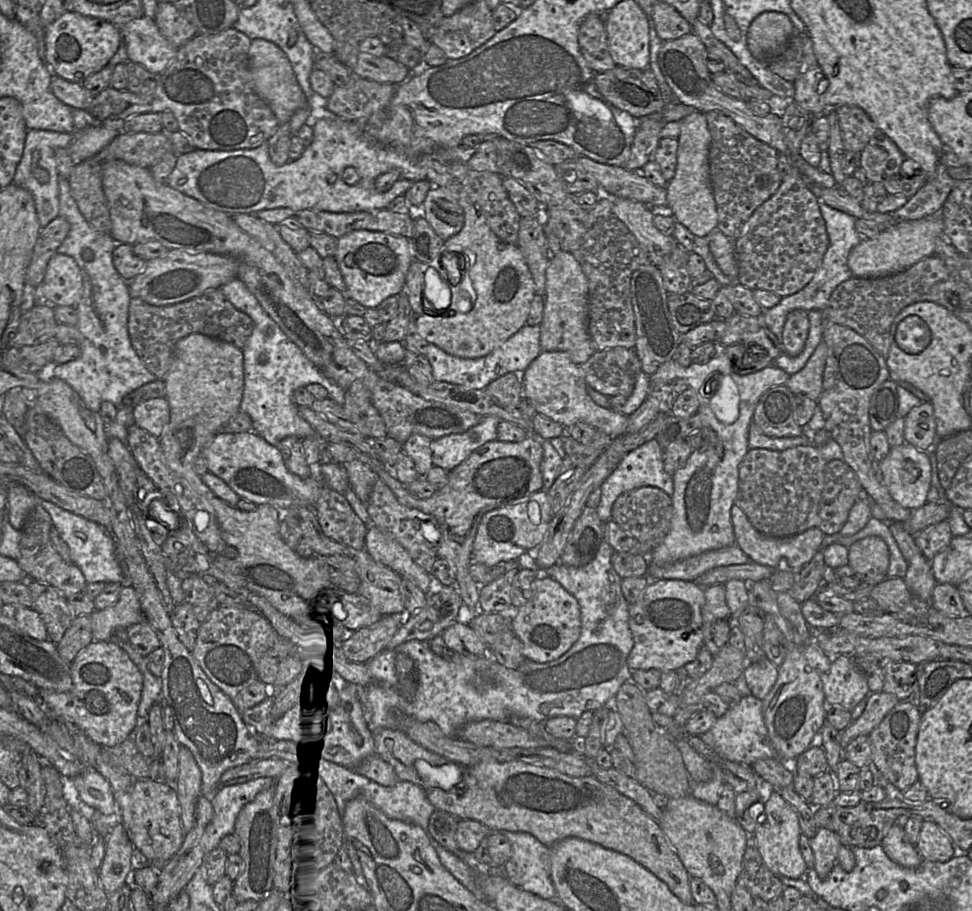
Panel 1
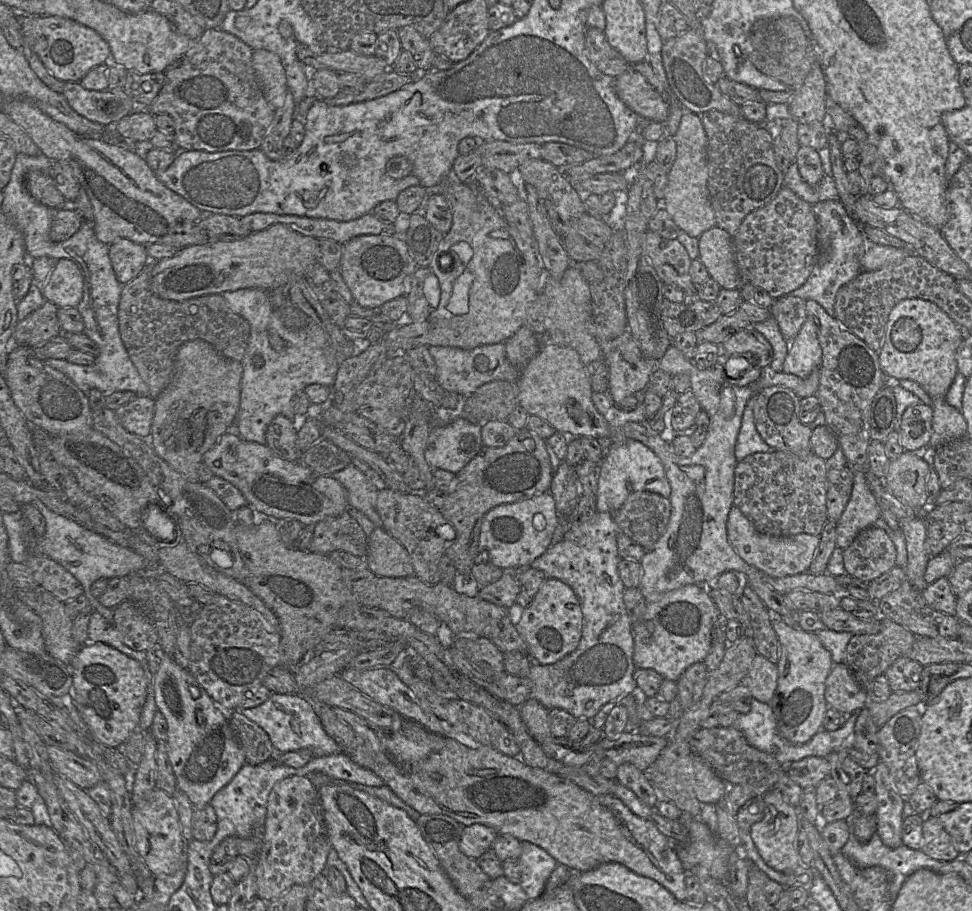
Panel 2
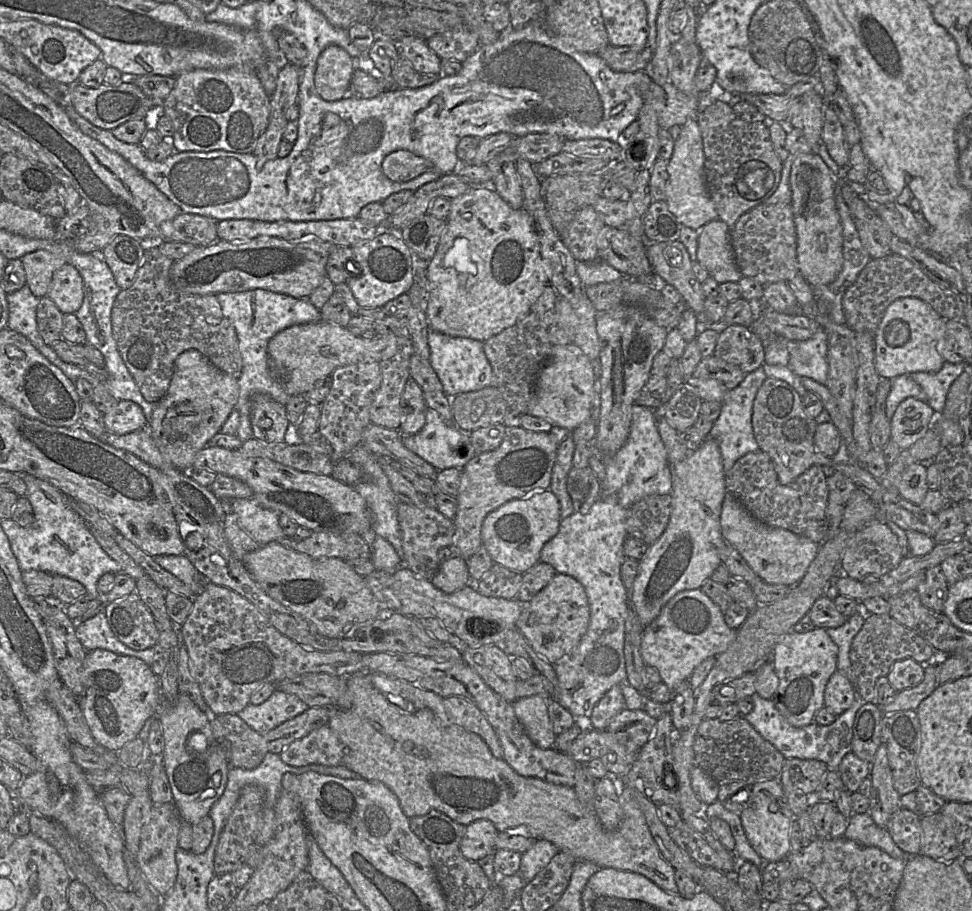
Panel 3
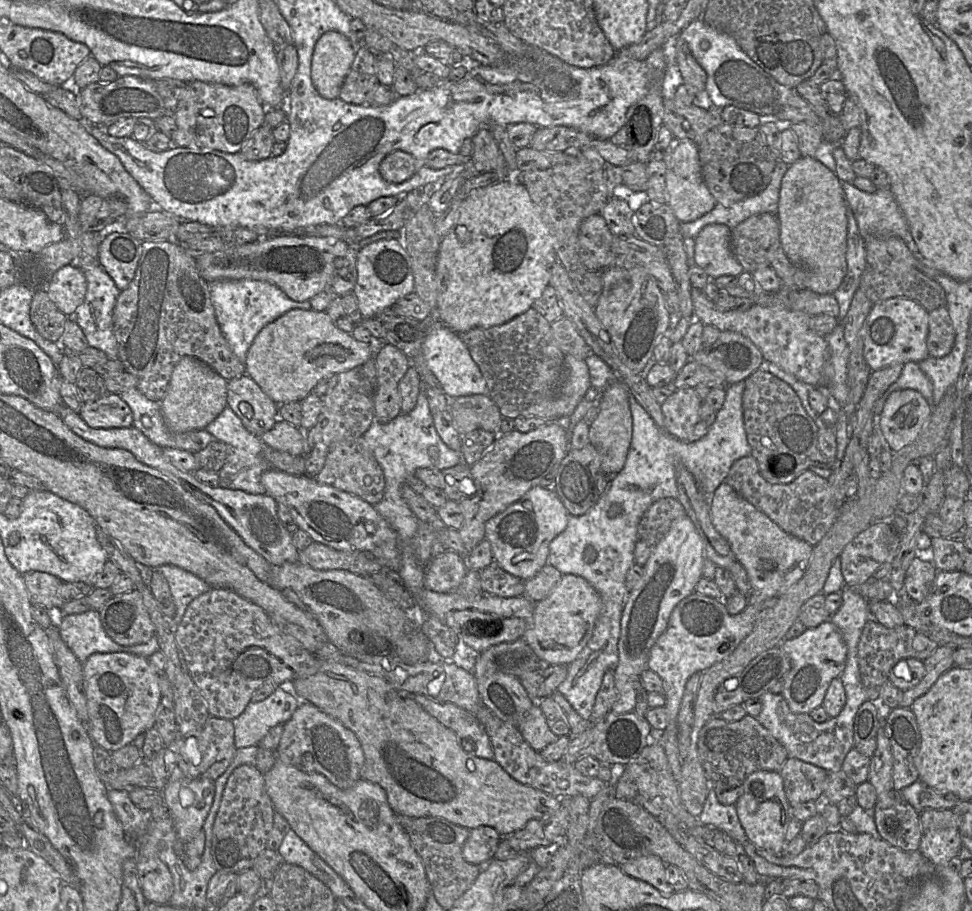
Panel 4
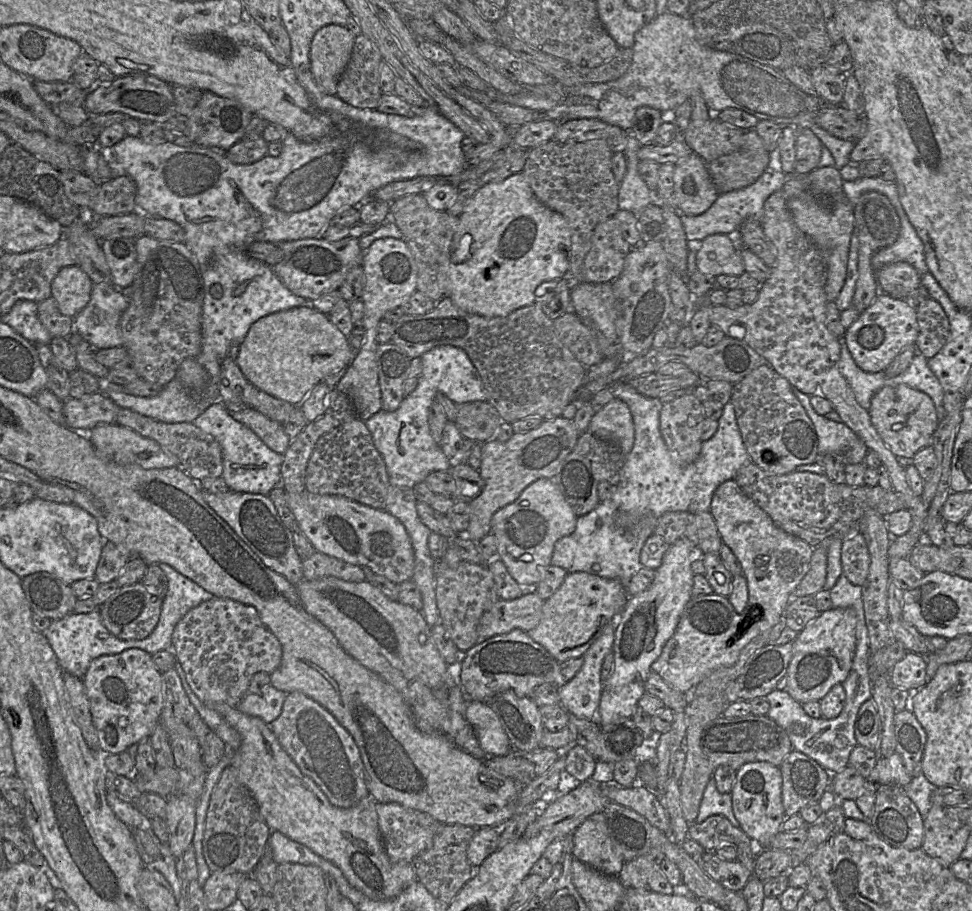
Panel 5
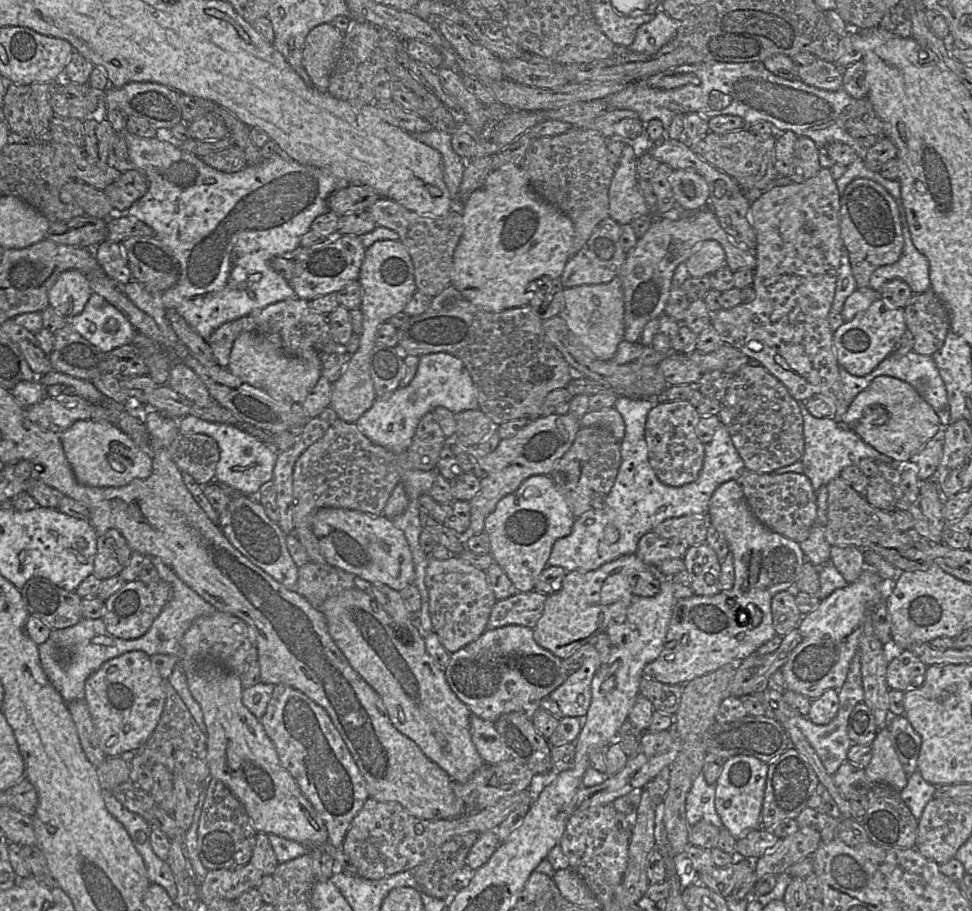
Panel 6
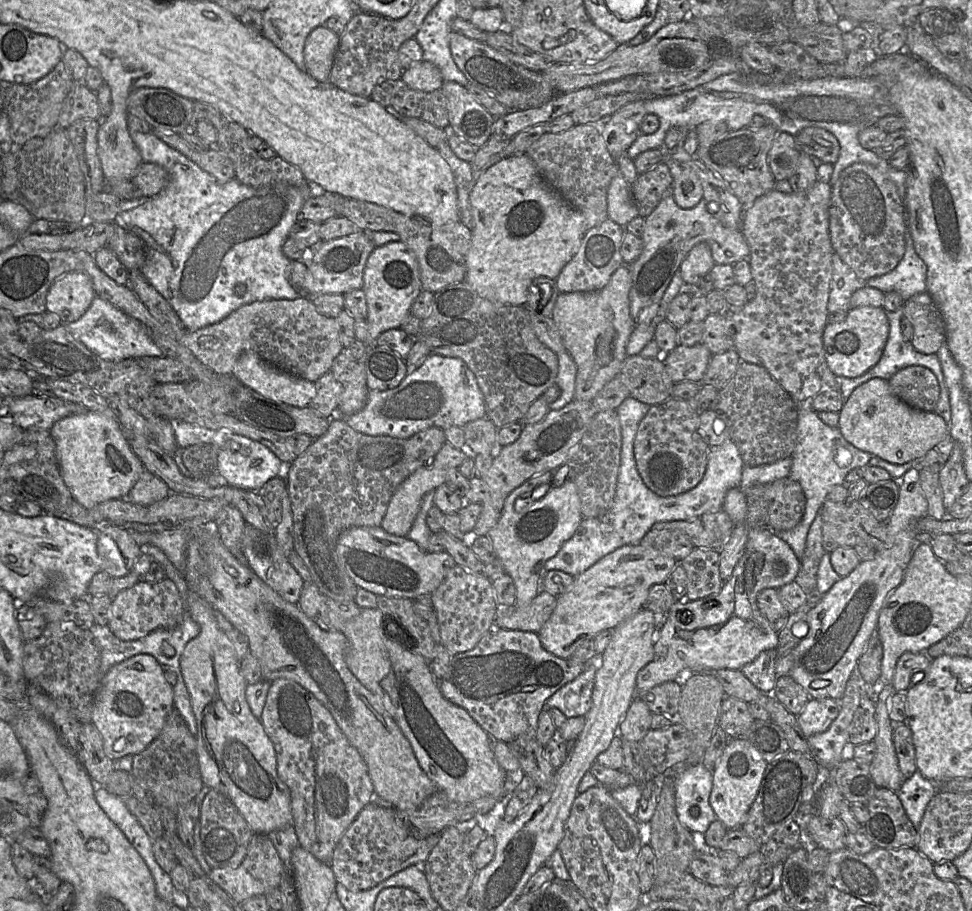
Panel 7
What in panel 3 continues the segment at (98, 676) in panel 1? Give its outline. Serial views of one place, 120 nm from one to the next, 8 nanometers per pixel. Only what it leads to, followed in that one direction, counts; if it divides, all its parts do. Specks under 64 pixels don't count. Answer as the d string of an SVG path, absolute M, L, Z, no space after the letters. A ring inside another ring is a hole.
M95 649L86 653L82 668L83 690L78 698L79 707L95 740L111 751L119 751L127 742L136 738L145 721L157 717L161 708L160 680L151 666L139 658L119 655L114 652Z

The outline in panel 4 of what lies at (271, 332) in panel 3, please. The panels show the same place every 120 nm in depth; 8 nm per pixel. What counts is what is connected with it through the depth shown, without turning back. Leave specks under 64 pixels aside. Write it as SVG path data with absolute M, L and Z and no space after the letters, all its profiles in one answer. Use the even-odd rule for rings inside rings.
M216 280L209 283L209 290L220 329L233 353L243 364L253 340L264 326L289 310L311 309L309 301L294 301L277 286L260 280Z

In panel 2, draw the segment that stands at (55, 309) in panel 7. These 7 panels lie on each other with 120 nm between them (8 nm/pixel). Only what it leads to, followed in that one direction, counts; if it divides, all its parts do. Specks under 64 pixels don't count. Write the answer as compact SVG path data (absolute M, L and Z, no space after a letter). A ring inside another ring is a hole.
M68 259L55 261L42 287L45 301L57 308L77 308L83 297L84 279L79 266Z

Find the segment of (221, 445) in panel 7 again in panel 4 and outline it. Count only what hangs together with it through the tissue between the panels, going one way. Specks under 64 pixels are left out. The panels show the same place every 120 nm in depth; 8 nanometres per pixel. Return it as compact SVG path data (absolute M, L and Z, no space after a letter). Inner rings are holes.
M228 406L223 409L215 420L206 426L205 430L215 440L232 447L231 454L228 456L222 468L217 472L219 486L226 489L242 490L250 494L266 494L266 490L261 483L261 476L265 471L271 469L271 466L264 457L265 447L268 446L259 437L248 432L241 420Z

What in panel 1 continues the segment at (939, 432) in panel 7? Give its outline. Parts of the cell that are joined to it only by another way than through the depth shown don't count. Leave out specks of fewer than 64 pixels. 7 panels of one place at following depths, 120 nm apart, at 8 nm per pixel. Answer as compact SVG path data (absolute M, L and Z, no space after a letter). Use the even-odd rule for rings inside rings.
M929 401L913 407L905 416L905 442L912 444L920 451L926 451L936 439L936 420L934 408Z

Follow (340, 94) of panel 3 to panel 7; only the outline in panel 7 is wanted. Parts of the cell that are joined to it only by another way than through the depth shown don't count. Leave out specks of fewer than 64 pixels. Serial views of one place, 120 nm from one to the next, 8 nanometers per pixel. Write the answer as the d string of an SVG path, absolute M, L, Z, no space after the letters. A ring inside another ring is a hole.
M325 26L307 36L303 57L307 73L318 82L328 82L340 37Z

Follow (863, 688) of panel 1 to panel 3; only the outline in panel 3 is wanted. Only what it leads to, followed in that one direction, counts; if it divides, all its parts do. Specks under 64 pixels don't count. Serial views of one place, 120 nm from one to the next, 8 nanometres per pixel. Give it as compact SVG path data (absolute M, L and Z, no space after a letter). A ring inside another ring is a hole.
M835 671L829 678L824 691L824 707L835 716L844 713L852 706L855 698L855 688L850 680Z

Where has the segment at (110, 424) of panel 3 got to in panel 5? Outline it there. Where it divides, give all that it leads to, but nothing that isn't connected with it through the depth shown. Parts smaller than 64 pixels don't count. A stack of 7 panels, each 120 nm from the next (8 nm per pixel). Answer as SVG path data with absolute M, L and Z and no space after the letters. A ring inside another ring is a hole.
M101 392L70 398L63 404L65 426L81 433L99 424L115 423L120 407Z

